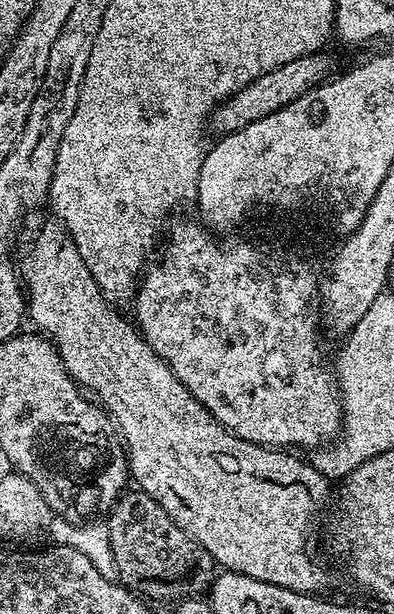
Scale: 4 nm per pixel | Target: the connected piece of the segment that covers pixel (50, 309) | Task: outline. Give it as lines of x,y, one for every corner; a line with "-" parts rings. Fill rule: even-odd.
50,220
22,248
21,258
19,250
19,277
24,289
27,291
28,321
30,323
33,321
38,326
34,327
57,347
59,356
63,360
67,372
73,377
74,382
81,387
82,391
92,395
99,403
101,409
112,418
114,427
119,431
121,441
125,447
128,473
131,475
132,481
133,478
137,481
134,482
136,489
142,490
147,496
154,498
163,508
163,512
167,512
167,516
171,516
171,520
175,525
183,528
183,532
187,532
203,548
207,548
207,552
213,558
214,563
222,571
230,574
246,574
255,580
263,580
267,584
275,584
279,588
291,588
300,594
316,595
318,592
321,592
321,589
325,586
325,570
309,553
313,550
313,533
317,530
317,513
320,512
321,505
324,504
325,497
329,494
330,479
324,478
315,469
312,461
305,459
304,462
303,459
296,458
293,455
296,453
290,452
285,448
270,448
243,440
239,436
232,434
229,430
225,430
223,424
219,424
213,419
207,412
207,408
203,408
203,404
199,404
199,400
195,400
195,396
191,396
191,392
187,392
187,388
175,376
175,372
171,372
168,364
153,351
151,344
147,344
147,340
142,336
141,331
137,329
136,325
130,319
128,322
117,311
120,309
114,303
108,302
105,299
99,284
95,284
95,276
91,276
91,271
87,269
87,264
83,264
83,256
79,256
71,236
65,231
64,226
60,222

